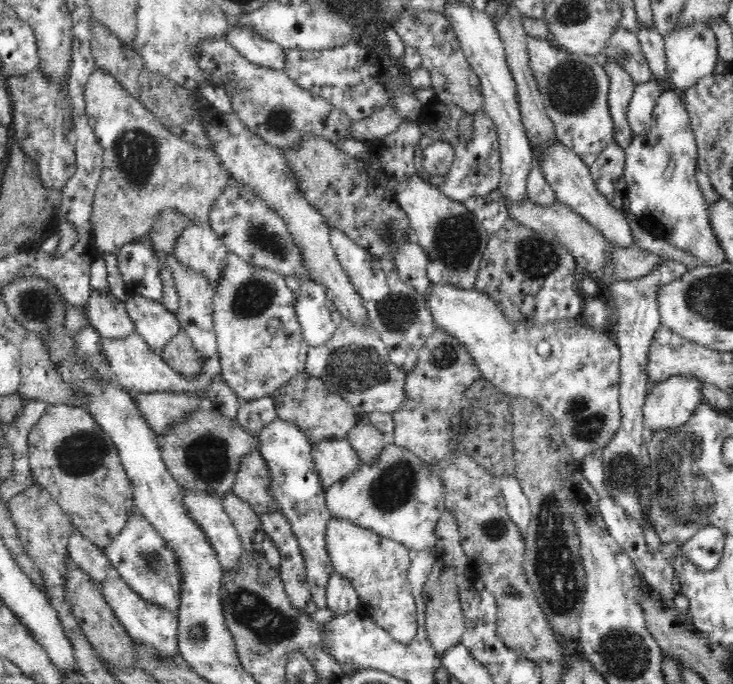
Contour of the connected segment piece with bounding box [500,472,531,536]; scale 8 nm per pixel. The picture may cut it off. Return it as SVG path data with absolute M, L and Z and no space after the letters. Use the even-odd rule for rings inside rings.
M514 472L508 476L502 476L501 494L506 502L508 515L514 521L514 524L521 530L522 536L525 536L526 530L531 521L530 502L524 491L520 481L516 478Z

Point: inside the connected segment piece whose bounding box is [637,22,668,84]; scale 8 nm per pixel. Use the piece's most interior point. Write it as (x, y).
(652, 43)

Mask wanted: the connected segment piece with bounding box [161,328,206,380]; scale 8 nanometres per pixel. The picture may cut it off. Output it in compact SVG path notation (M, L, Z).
M183 328L162 349L161 357L175 372L193 380L206 364L206 359L196 352L191 338Z

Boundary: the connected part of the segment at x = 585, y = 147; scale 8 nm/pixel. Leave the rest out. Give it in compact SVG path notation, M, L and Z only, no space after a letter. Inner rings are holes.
M527 37L532 72L543 103L554 123L557 140L574 151L590 167L614 138L614 123L608 106L609 76L599 57L575 55L550 44L547 40Z

